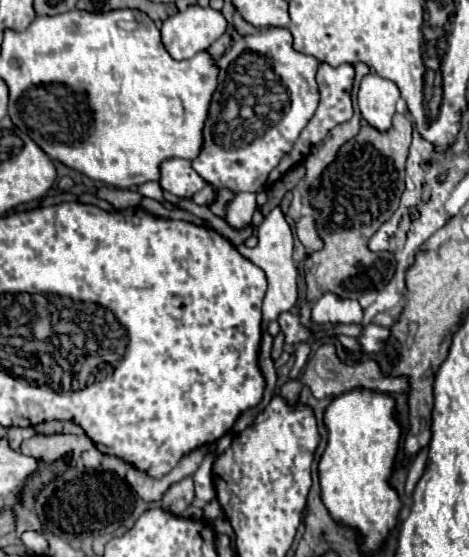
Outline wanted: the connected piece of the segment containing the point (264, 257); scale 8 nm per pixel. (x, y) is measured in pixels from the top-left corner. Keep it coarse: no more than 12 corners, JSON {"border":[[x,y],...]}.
{"border":[[275,206],[255,248],[237,250],[269,282],[263,332],[297,300],[293,234]]}

